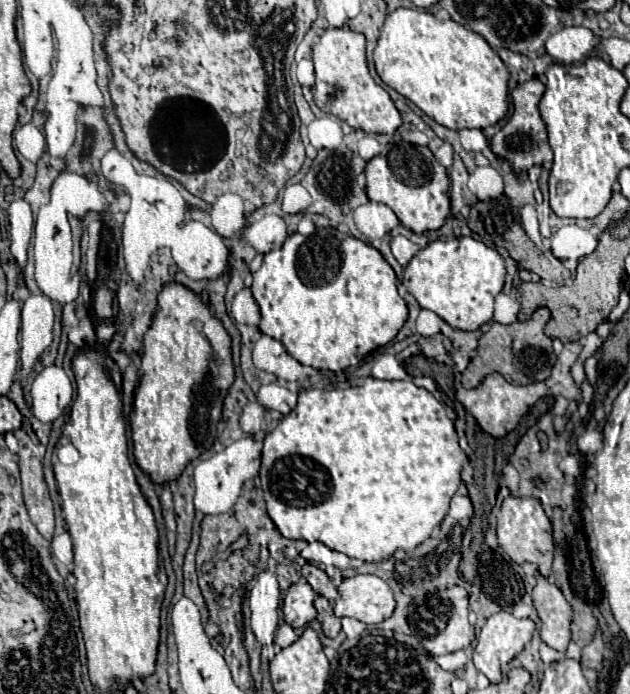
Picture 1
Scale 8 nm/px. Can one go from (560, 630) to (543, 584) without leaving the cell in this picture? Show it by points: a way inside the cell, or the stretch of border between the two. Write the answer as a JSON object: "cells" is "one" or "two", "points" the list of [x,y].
{"cells":"one","points":[[558,605]]}

